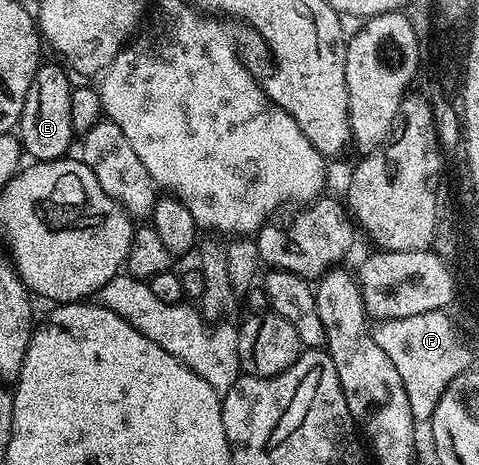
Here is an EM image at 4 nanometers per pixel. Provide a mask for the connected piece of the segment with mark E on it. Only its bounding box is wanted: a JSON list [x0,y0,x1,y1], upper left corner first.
[16,65,76,162]

